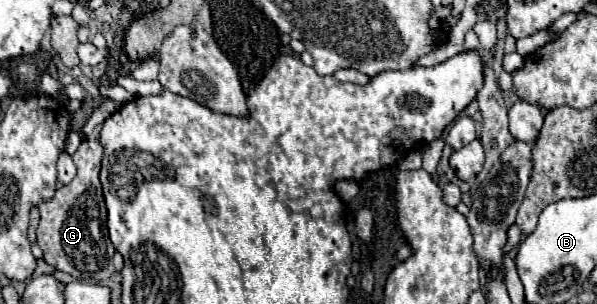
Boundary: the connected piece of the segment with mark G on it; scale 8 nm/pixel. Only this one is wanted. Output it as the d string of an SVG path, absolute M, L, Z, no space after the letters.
M83 140L73 154L77 176L69 184L57 188L49 202L39 204L41 220L37 228L37 244L43 250L43 260L53 268L71 274L75 280L89 284L99 284L115 272L115 248L107 232L107 208L99 180L101 156L103 144L99 140Z

